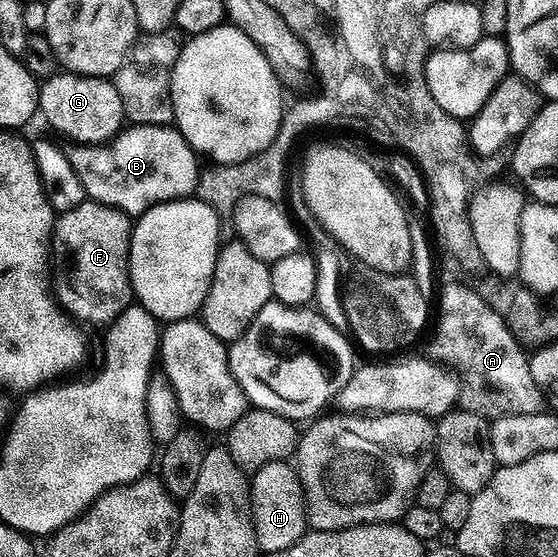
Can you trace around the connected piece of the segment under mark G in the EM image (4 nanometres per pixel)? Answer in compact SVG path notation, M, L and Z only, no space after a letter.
M57 71L39 86L39 116L48 120L56 133L69 137L76 145L102 145L112 141L125 128L122 99L118 99L115 84L106 77L84 77L80 73Z

